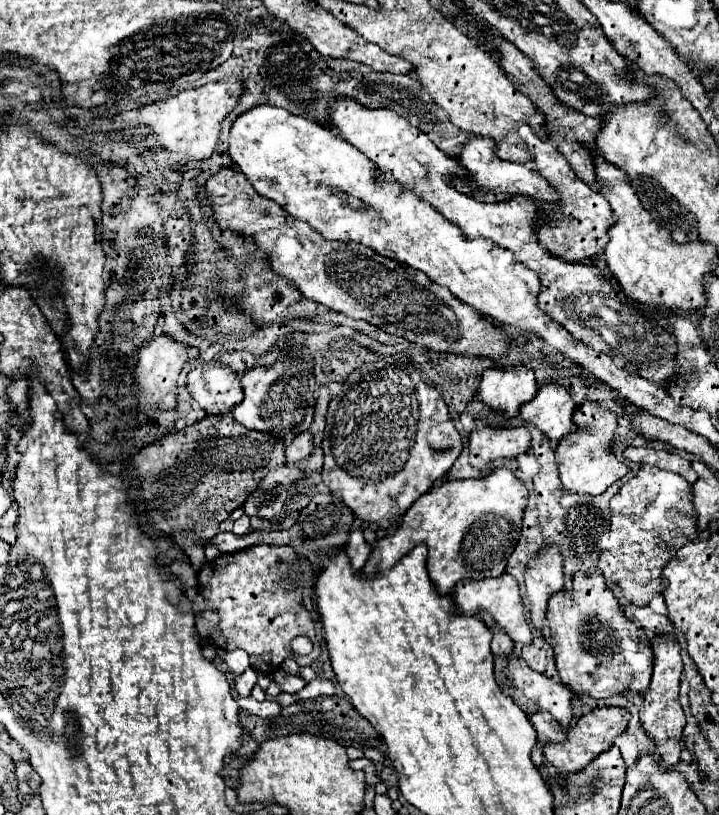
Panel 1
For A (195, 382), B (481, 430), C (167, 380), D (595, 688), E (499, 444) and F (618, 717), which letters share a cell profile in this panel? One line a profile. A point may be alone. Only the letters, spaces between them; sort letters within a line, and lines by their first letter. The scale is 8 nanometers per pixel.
A
B E
C
D
F

